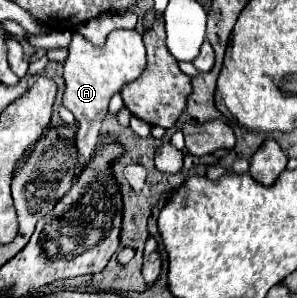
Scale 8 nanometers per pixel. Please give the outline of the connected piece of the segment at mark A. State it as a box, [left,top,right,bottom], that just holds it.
[63,30,145,168]

